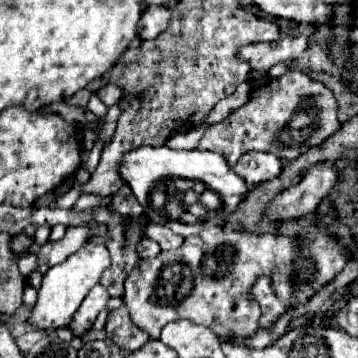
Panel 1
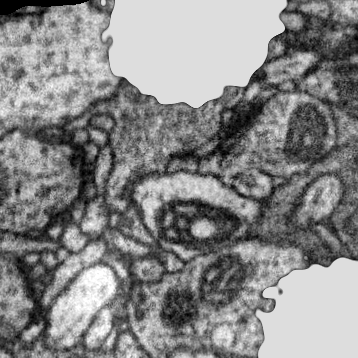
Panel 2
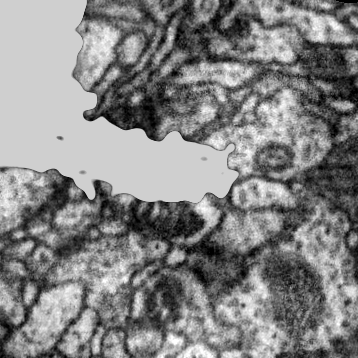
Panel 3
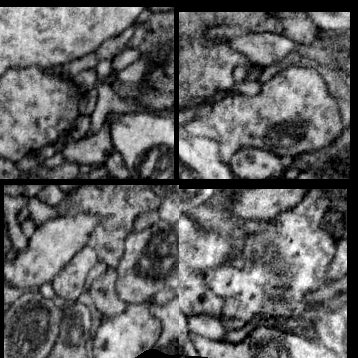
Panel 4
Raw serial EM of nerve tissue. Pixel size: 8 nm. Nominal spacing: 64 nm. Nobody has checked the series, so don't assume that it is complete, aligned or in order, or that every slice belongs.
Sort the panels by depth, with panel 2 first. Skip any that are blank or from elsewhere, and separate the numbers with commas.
2, 1, 4, 3

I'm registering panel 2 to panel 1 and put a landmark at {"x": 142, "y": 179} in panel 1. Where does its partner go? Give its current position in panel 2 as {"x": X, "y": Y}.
{"x": 142, "y": 204}

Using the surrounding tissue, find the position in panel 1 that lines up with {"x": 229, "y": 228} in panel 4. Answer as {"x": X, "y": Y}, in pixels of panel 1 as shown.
{"x": 248, "y": 241}

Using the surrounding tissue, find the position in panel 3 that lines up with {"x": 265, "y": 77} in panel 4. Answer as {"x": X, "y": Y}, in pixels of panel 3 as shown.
{"x": 252, "y": 102}

